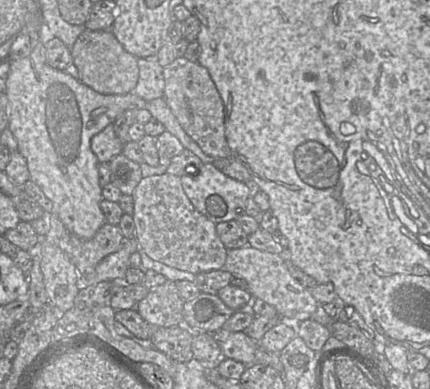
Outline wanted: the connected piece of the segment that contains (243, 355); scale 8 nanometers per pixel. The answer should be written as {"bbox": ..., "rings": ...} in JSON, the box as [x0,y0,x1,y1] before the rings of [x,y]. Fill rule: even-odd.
{"bbox":[213,328,259,365],"rings":[[[221,328],[213,334],[225,358],[251,365],[256,362],[256,349],[259,341],[254,341],[244,332],[231,332]]]}

